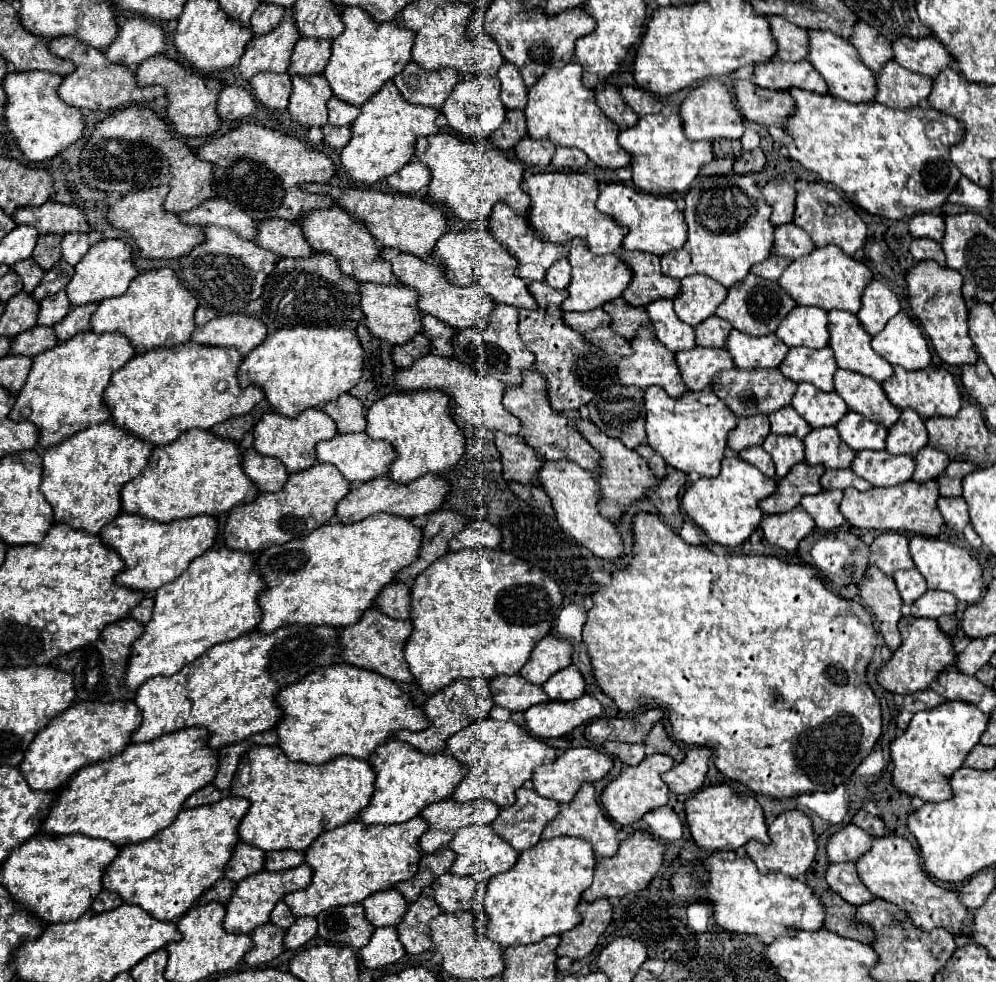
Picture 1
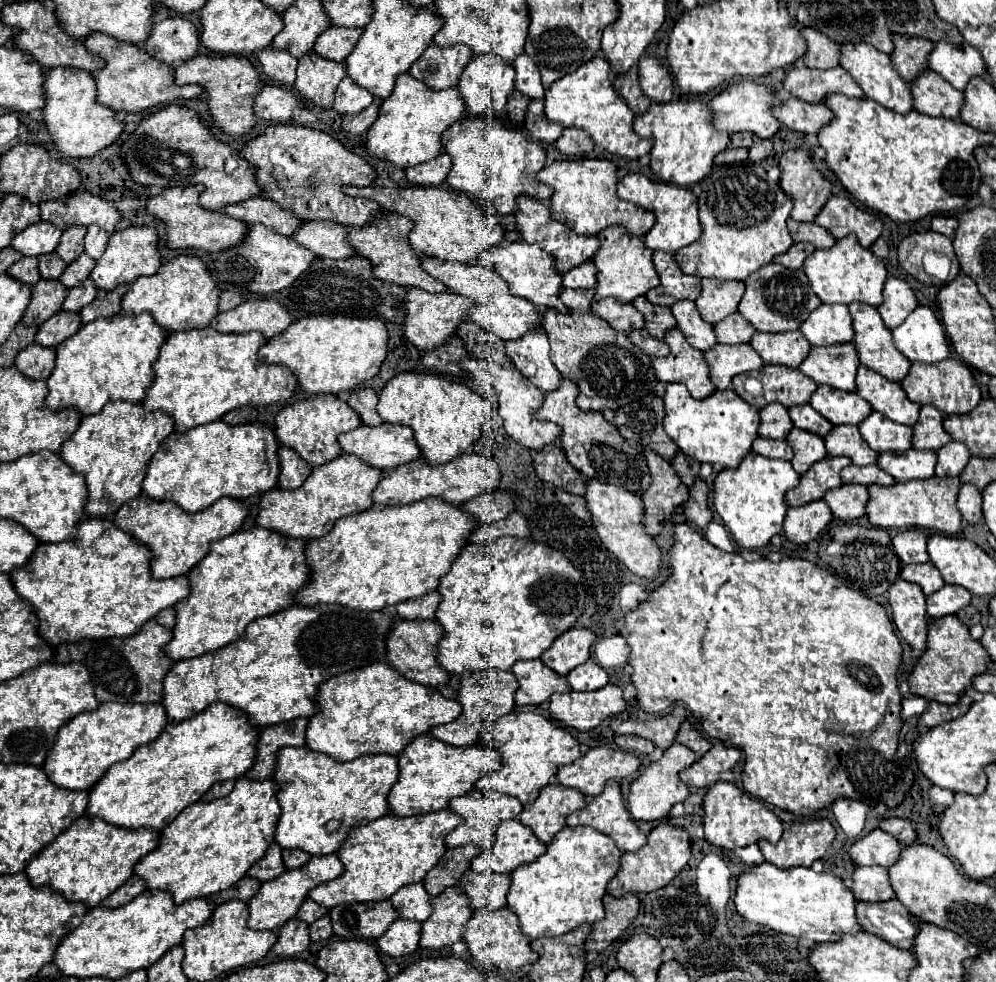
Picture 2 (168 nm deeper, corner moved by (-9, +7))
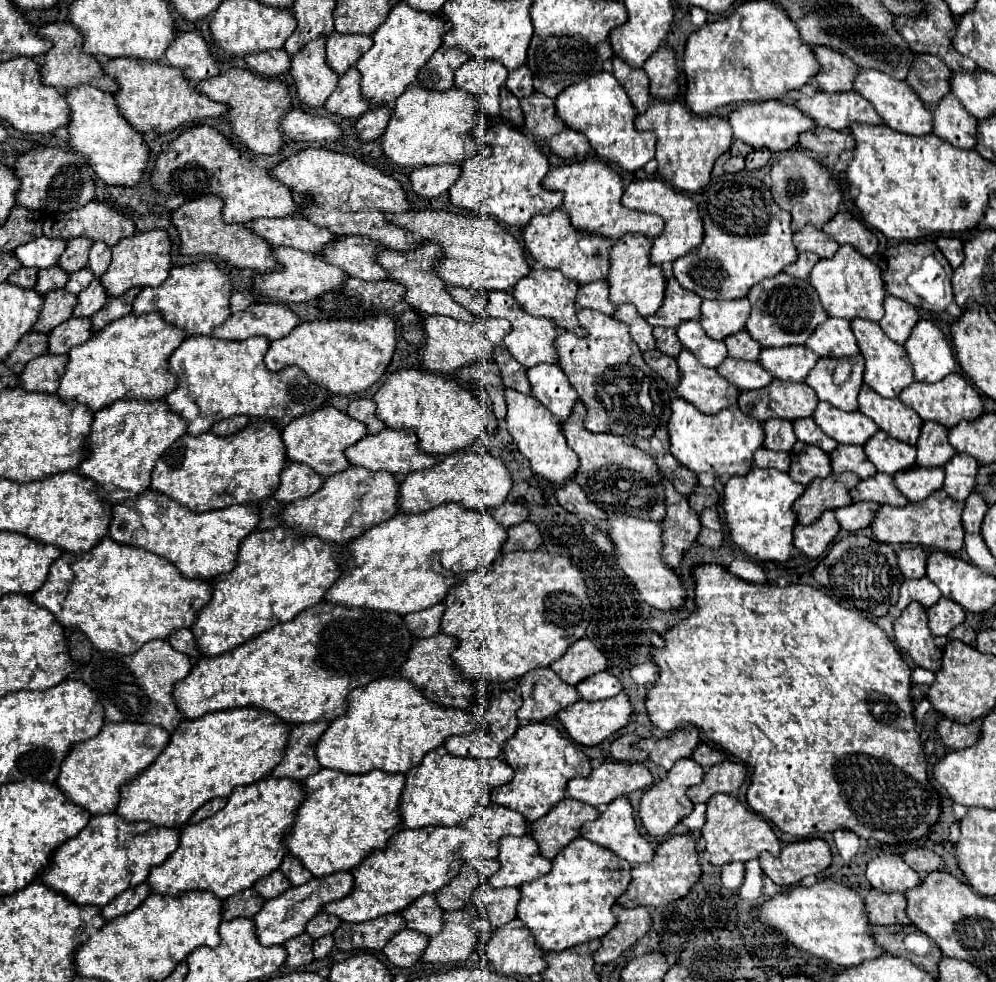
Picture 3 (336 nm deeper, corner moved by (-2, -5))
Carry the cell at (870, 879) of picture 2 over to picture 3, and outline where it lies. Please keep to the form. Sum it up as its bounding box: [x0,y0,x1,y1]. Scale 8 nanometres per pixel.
[865,888,911,926]

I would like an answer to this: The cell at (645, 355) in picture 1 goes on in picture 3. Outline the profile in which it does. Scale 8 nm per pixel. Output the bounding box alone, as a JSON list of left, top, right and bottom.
[677,350,741,414]

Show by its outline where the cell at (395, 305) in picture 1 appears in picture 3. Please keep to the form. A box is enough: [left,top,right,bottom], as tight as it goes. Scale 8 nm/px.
[421,316,511,374]

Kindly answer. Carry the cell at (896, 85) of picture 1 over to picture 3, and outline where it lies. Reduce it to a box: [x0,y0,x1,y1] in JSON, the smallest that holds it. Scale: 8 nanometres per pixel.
[933,94,979,150]

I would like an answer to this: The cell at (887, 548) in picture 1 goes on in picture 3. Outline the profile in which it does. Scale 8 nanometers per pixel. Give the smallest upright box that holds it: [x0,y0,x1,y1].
[897,546,927,578]

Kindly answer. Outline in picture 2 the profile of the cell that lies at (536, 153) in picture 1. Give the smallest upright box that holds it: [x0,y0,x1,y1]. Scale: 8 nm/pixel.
[526,100,562,144]

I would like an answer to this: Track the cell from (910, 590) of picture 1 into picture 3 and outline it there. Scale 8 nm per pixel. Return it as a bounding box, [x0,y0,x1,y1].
[897,576,941,610]

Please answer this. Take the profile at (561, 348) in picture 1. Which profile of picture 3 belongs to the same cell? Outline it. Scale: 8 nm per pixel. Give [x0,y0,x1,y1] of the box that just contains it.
[555,308,671,438]

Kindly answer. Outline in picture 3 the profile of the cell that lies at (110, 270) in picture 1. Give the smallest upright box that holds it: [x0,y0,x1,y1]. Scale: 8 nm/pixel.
[103,230,171,296]

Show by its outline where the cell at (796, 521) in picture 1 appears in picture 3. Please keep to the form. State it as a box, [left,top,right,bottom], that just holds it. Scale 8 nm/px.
[793,512,841,558]

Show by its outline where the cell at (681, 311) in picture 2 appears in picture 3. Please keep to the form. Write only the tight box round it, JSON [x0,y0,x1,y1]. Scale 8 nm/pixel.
[677,322,727,368]

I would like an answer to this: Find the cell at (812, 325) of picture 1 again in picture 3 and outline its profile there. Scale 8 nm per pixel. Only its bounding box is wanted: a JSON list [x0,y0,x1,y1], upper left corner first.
[807,318,859,358]

